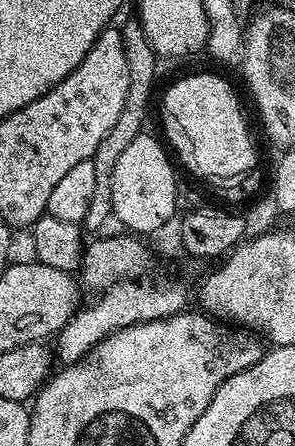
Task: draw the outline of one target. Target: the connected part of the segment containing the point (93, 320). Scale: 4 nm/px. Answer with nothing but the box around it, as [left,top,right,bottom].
[56,233,186,364]

